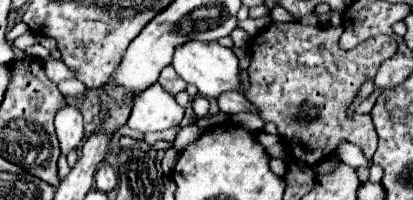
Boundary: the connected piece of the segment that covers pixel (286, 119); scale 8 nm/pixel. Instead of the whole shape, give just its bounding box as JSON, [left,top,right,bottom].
[248,21,396,165]

